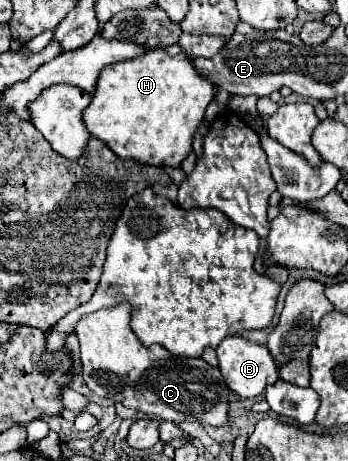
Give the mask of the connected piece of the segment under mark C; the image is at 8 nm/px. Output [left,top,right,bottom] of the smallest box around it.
[76,303,230,427]

